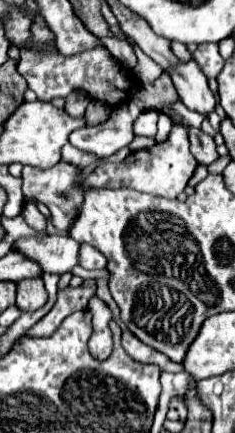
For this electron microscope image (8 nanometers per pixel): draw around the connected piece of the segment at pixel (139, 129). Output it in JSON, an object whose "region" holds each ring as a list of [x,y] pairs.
{"region":[[[155,110],[141,112],[141,116],[135,120],[135,134],[155,138],[155,134],[157,134],[157,118],[159,118],[159,112],[155,112]]]}

